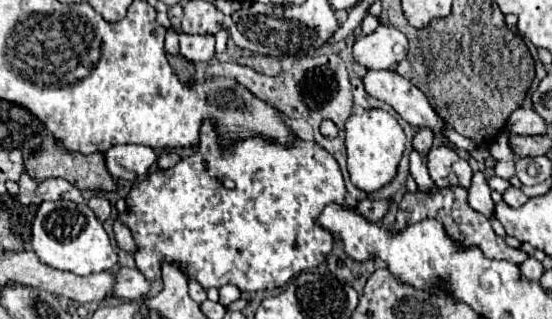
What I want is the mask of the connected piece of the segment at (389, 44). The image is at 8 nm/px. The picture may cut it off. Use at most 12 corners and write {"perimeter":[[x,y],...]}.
{"perimeter":[[378,25],[356,39],[366,69],[394,69],[408,53],[396,27]]}

